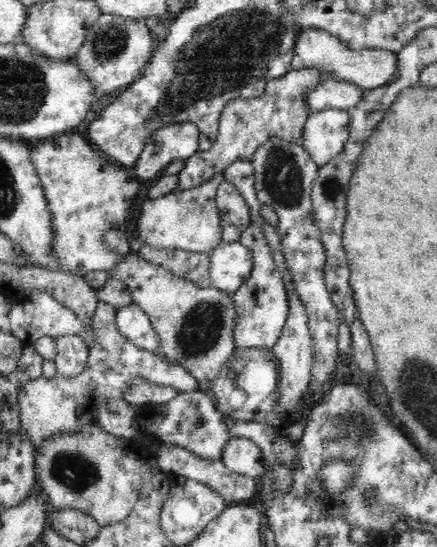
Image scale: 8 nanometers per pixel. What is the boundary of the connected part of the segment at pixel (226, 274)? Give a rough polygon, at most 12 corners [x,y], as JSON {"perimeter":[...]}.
{"perimeter":[[240,242],[210,252],[214,289],[231,296],[249,278],[250,252]]}

